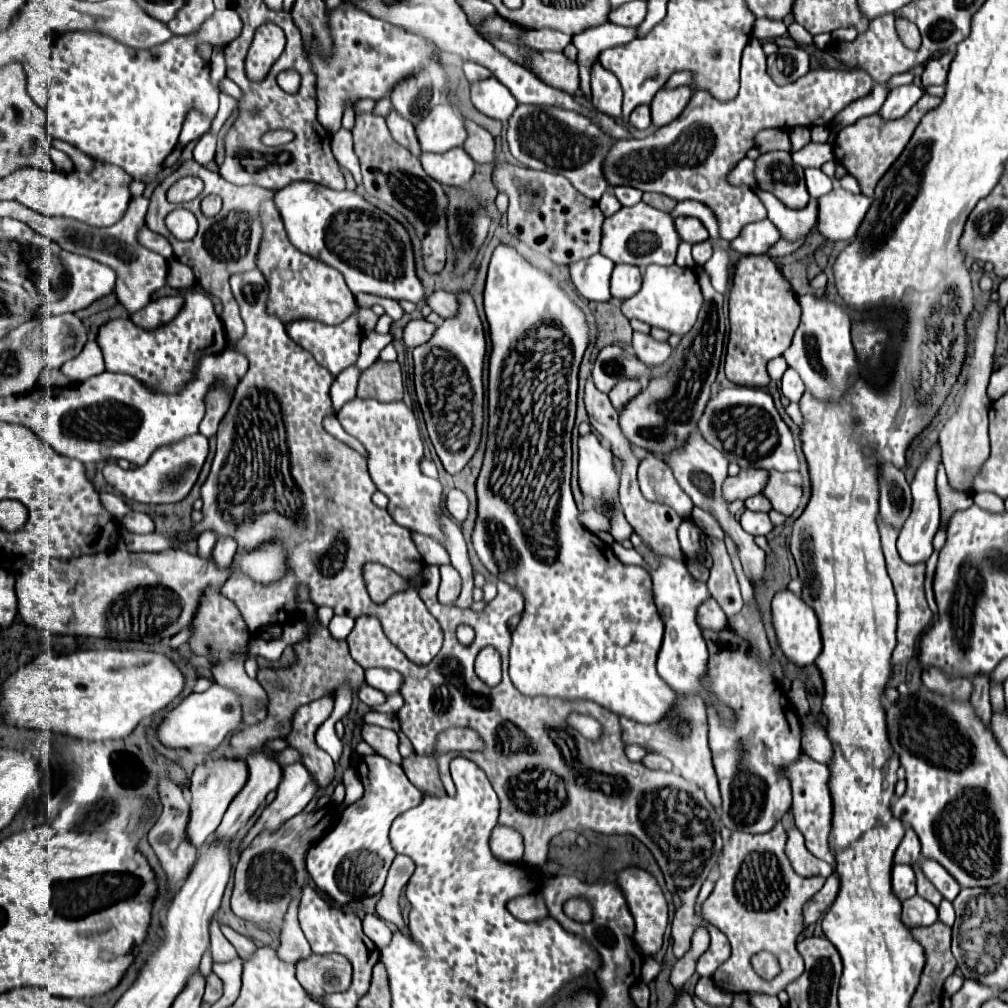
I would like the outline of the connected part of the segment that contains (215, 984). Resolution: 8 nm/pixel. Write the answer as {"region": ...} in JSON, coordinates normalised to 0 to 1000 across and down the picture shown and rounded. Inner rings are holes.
{"region":[[[208,966],[206,972],[204,972],[204,986],[202,986],[202,994],[206,996],[212,996],[218,992],[220,988],[220,972],[214,968],[214,966]]]}

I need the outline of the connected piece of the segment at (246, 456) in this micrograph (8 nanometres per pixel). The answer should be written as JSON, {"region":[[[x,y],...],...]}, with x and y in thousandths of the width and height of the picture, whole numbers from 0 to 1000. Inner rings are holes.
{"region":[[[256,266],[228,274],[228,284],[244,321],[244,331],[232,341],[232,345],[246,353],[248,365],[234,383],[228,407],[218,419],[214,431],[214,452],[206,474],[200,480],[202,516],[192,522],[192,530],[196,532],[206,524],[214,526],[216,532],[226,530],[234,534],[236,548],[250,548],[260,536],[279,532],[285,548],[286,567],[282,575],[268,581],[258,581],[242,569],[232,569],[219,583],[219,588],[236,601],[246,625],[252,629],[266,619],[284,619],[284,615],[288,615],[296,605],[296,583],[302,581],[308,585],[308,597],[312,601],[325,601],[331,609],[347,613],[373,611],[379,617],[381,629],[393,643],[397,643],[409,657],[425,659],[437,647],[438,625],[415,589],[415,583],[421,577],[421,558],[409,538],[409,528],[395,522],[385,506],[379,506],[369,498],[369,490],[375,484],[365,470],[363,454],[347,442],[335,438],[319,425],[319,415],[331,411],[327,399],[327,381],[331,379],[331,373],[323,365],[315,363],[310,351],[290,339],[282,321],[264,308],[266,282]],[[319,450],[325,450],[327,456],[319,458]],[[363,558],[381,560],[403,577],[413,577],[413,580],[393,588],[380,599],[373,599],[367,595],[357,567]]]}

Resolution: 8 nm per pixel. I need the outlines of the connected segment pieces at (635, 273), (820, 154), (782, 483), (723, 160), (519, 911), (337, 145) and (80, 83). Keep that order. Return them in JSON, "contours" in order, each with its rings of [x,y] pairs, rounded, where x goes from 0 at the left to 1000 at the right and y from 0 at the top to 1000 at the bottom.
{"contours":[[[[613,262],[607,270],[605,278],[605,290],[609,296],[625,296],[629,294],[637,284],[637,270],[631,264],[619,264]]],[[[800,143],[796,149],[786,153],[788,161],[796,167],[813,167],[817,161],[827,159],[825,143]]],[[[764,468],[758,492],[766,498],[766,504],[778,512],[786,512],[796,496],[796,472],[792,468]]],[[[744,38],[742,46],[738,48],[736,54],[736,69],[734,69],[734,91],[728,99],[714,101],[700,93],[700,89],[688,89],[683,105],[679,111],[665,121],[663,125],[653,127],[649,133],[637,137],[637,139],[615,139],[611,145],[605,149],[605,153],[599,159],[599,175],[603,177],[605,185],[627,185],[637,190],[655,190],[661,194],[675,198],[692,198],[700,202],[702,206],[708,208],[714,220],[714,234],[718,238],[728,238],[734,228],[740,222],[752,220],[760,216],[760,206],[754,200],[754,196],[742,187],[742,185],[726,185],[722,181],[722,173],[726,167],[740,157],[740,151],[748,147],[748,137],[752,131],[762,129],[762,127],[790,127],[790,125],[825,125],[827,117],[845,101],[859,97],[865,91],[867,79],[865,75],[855,69],[855,67],[845,67],[839,65],[835,69],[825,69],[825,67],[812,67],[804,69],[796,77],[792,77],[786,83],[780,85],[770,85],[766,77],[760,73],[760,54],[756,50],[756,44],[750,38]]],[[[536,885],[532,889],[526,887],[526,889],[514,889],[506,893],[504,903],[516,913],[532,913],[532,911],[544,909],[544,903],[540,899],[540,891]]],[[[337,127],[331,137],[329,137],[329,151],[331,151],[331,157],[335,159],[337,165],[345,167],[353,179],[353,183],[359,181],[359,175],[357,175],[357,163],[355,163],[355,157],[349,149],[349,131],[343,129],[343,127]]],[[[224,8],[224,10],[214,10],[212,16],[210,16],[210,21],[204,20],[199,26],[196,33],[190,34],[190,36],[174,36],[158,46],[147,48],[147,50],[135,50],[135,48],[129,48],[117,40],[113,40],[111,36],[105,36],[101,32],[93,32],[93,30],[79,30],[79,32],[63,32],[63,34],[59,34],[56,38],[53,48],[52,48],[52,65],[54,65],[54,79],[53,83],[48,89],[48,102],[49,97],[54,103],[46,103],[47,121],[46,121],[46,131],[52,137],[60,137],[63,141],[69,141],[71,145],[79,147],[83,153],[95,157],[95,159],[101,159],[101,161],[111,161],[119,167],[123,167],[133,179],[139,179],[143,183],[151,181],[157,177],[157,173],[163,169],[163,159],[167,157],[167,153],[173,149],[173,145],[177,143],[177,135],[179,135],[179,129],[181,129],[181,121],[183,121],[183,115],[187,109],[194,107],[194,109],[200,109],[200,111],[214,111],[216,109],[216,89],[208,83],[208,67],[204,63],[204,60],[200,60],[194,52],[194,44],[196,44],[196,39],[203,39],[204,43],[211,45],[222,45],[226,42],[230,42],[240,30],[240,20],[238,16],[234,14],[232,8]]]]}

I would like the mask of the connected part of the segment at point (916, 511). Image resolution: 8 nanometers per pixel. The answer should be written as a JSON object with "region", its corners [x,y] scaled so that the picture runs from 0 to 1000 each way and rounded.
{"region":[[[929,438],[925,444],[921,444],[921,448],[917,450],[907,476],[905,476],[905,508],[901,512],[901,516],[895,522],[893,534],[891,534],[891,550],[895,552],[897,558],[901,560],[911,560],[911,558],[919,558],[923,554],[923,550],[927,548],[925,544],[925,534],[933,522],[933,502],[931,502],[931,488],[929,488],[929,468],[931,462],[935,460],[935,448],[933,448],[933,440]]]}

